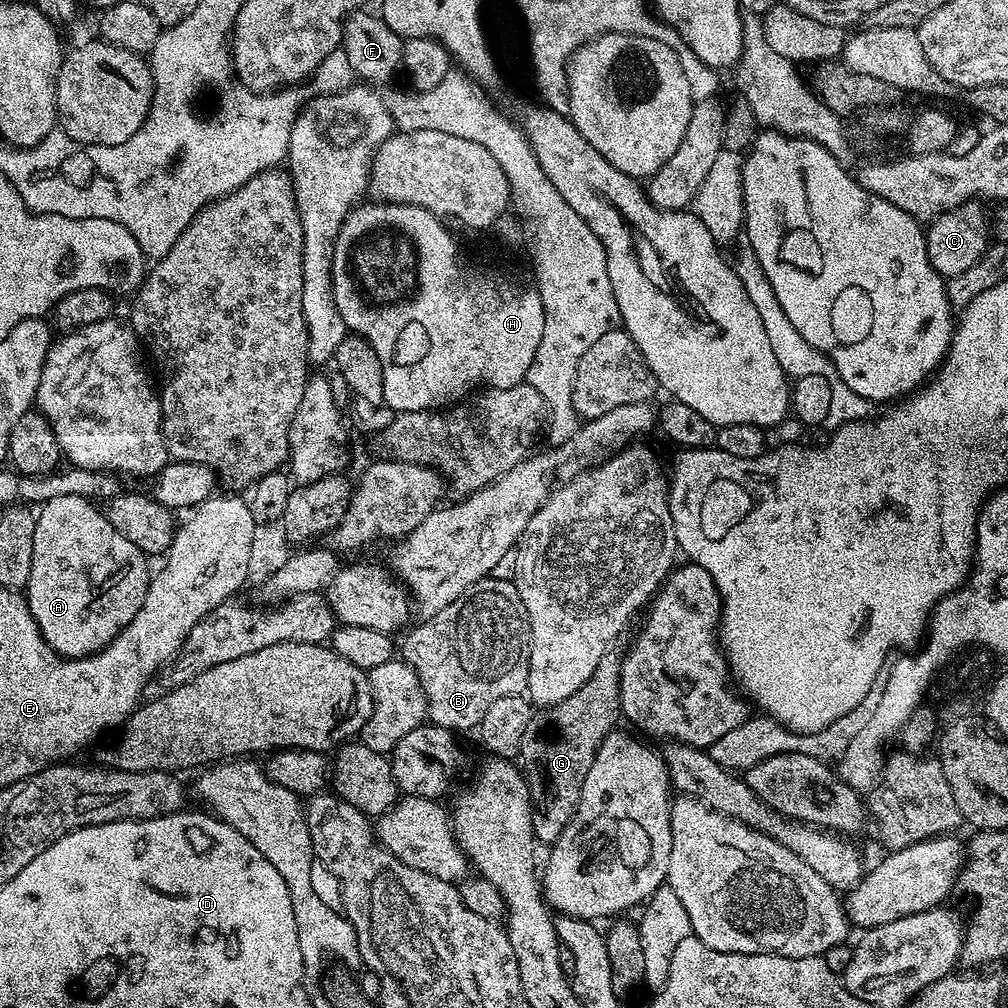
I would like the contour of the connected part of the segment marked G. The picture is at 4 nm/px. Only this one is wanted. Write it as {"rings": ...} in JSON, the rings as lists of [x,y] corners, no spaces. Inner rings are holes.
{"rings":[[[613,646],[606,654],[602,654],[598,666],[594,666],[594,674],[590,674],[590,678],[586,678],[586,682],[582,682],[582,686],[578,686],[578,690],[574,690],[570,698],[562,698],[562,702],[533,711],[530,726],[526,726],[526,734],[522,734],[518,760],[522,765],[524,778],[528,781],[537,841],[555,842],[562,834],[562,830],[566,830],[570,818],[576,813],[582,786],[586,782],[586,774],[590,774],[590,766],[594,762],[598,746],[607,738],[608,733],[613,731],[615,724],[612,723],[618,718],[621,719],[620,675],[624,657],[621,649],[618,649],[619,647]]]}

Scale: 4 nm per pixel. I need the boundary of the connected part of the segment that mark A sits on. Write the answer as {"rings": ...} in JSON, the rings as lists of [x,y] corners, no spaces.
{"rings":[[[81,496],[47,500],[35,517],[33,562],[26,587],[30,614],[34,616],[42,638],[46,638],[56,655],[75,658],[101,652],[128,625],[134,614],[138,614],[150,579],[149,557],[138,550],[134,542],[122,538],[93,501]]]}

